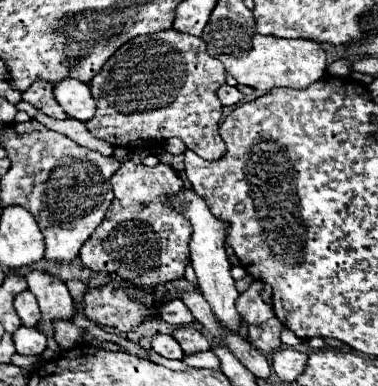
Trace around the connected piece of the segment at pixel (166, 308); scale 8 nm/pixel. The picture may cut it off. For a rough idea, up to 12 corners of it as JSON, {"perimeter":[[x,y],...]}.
{"perimeter":[[180,298],[166,300],[156,316],[172,326],[188,326],[194,316]]}

